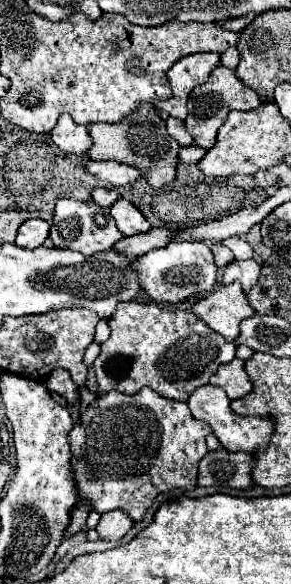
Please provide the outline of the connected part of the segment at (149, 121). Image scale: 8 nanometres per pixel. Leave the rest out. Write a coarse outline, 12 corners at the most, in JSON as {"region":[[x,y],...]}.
{"region":[[153,104],[91,124],[91,160],[135,166],[153,188],[175,180],[181,146]]}

